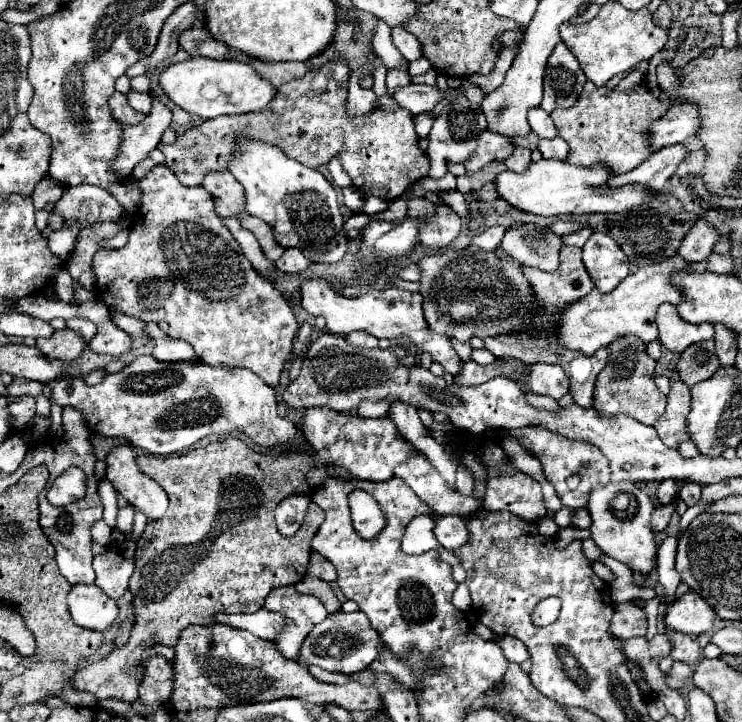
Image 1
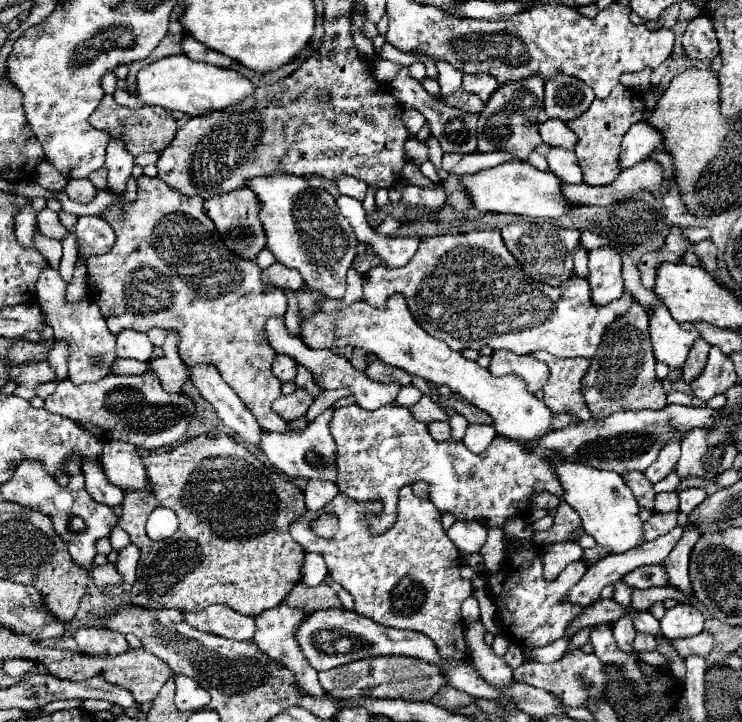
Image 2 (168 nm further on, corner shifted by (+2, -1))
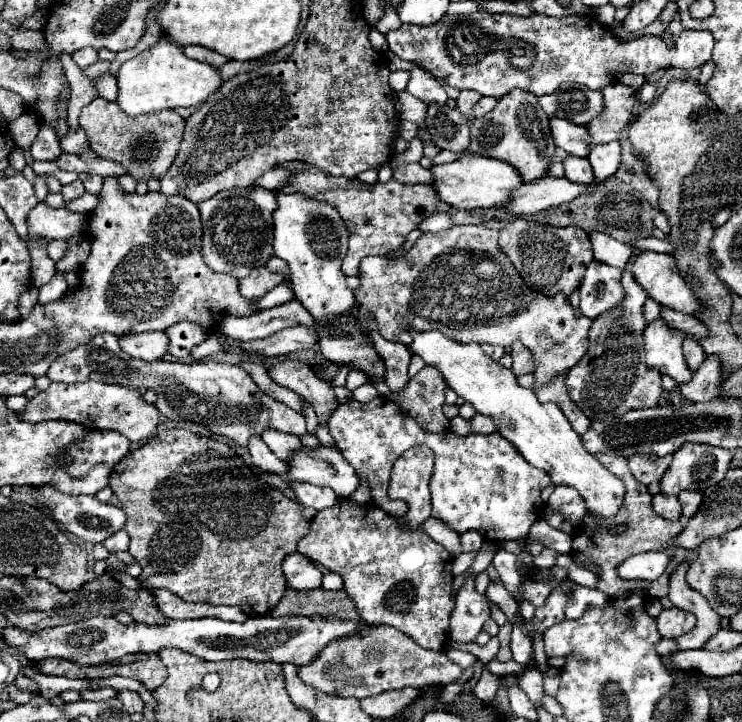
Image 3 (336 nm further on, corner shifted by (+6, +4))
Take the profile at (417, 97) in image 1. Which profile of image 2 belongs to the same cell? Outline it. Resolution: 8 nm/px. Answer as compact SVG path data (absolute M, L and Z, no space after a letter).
M459 90L457 94L447 96L447 98L443 98L443 100L445 100L445 104L455 106L455 108L461 108L461 110L471 112L471 114L481 114L481 110L485 108L485 102L483 102L483 100L479 100L479 98L473 96L473 94L467 94L467 92L463 92L463 90Z

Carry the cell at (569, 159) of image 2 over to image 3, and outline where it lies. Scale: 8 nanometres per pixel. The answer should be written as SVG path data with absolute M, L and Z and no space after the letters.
M569 155L563 161L563 169L565 169L565 177L571 179L571 181L575 181L575 183L591 183L591 181L595 181L591 165L589 165L587 159Z

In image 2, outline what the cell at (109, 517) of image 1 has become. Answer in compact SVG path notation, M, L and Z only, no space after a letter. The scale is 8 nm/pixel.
M117 526L117 528L113 528L113 532L111 532L109 540L111 540L111 546L113 546L113 550L115 550L115 552L121 552L123 548L127 548L127 546L131 544L129 536L127 536L119 526Z

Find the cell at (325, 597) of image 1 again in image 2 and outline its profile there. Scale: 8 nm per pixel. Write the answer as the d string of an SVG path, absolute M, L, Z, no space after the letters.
M299 582L285 598L285 604L299 608L307 614L313 614L317 610L325 610L325 608L343 608L337 592L325 582L319 586L305 586Z

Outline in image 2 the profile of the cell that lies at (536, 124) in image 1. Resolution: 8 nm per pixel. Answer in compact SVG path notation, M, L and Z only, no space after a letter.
M547 120L545 124L541 124L539 134L541 134L543 142L553 146L553 148L575 150L575 146L577 146L575 132L565 122L561 122L561 120Z

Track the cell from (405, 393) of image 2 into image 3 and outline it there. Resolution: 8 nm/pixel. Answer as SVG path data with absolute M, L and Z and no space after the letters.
M359 306L359 319L364 329L367 329L373 340L374 346L377 347L377 353L381 355L381 359L385 359L385 383L391 391L403 391L409 383L409 375L407 375L407 367L411 361L411 353L393 341L384 339L377 328L377 323L373 314L363 306Z

